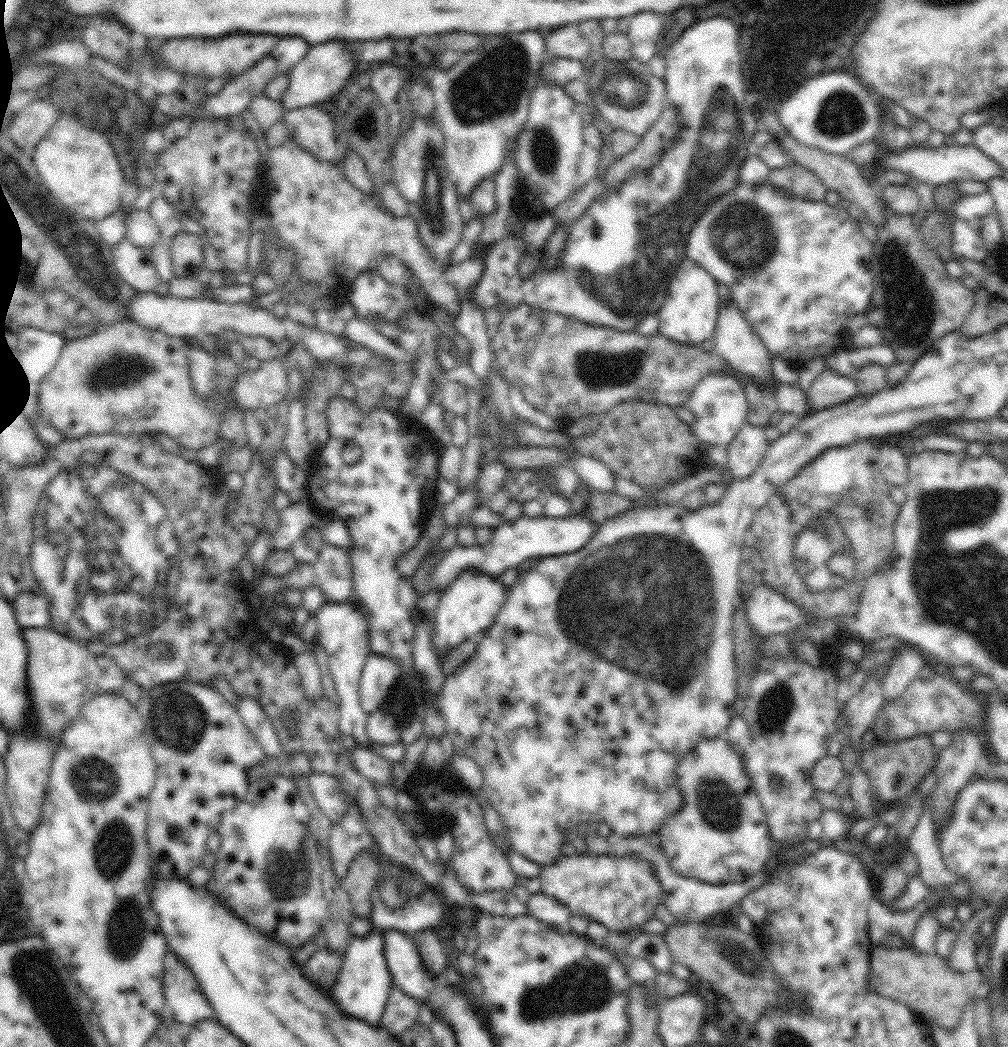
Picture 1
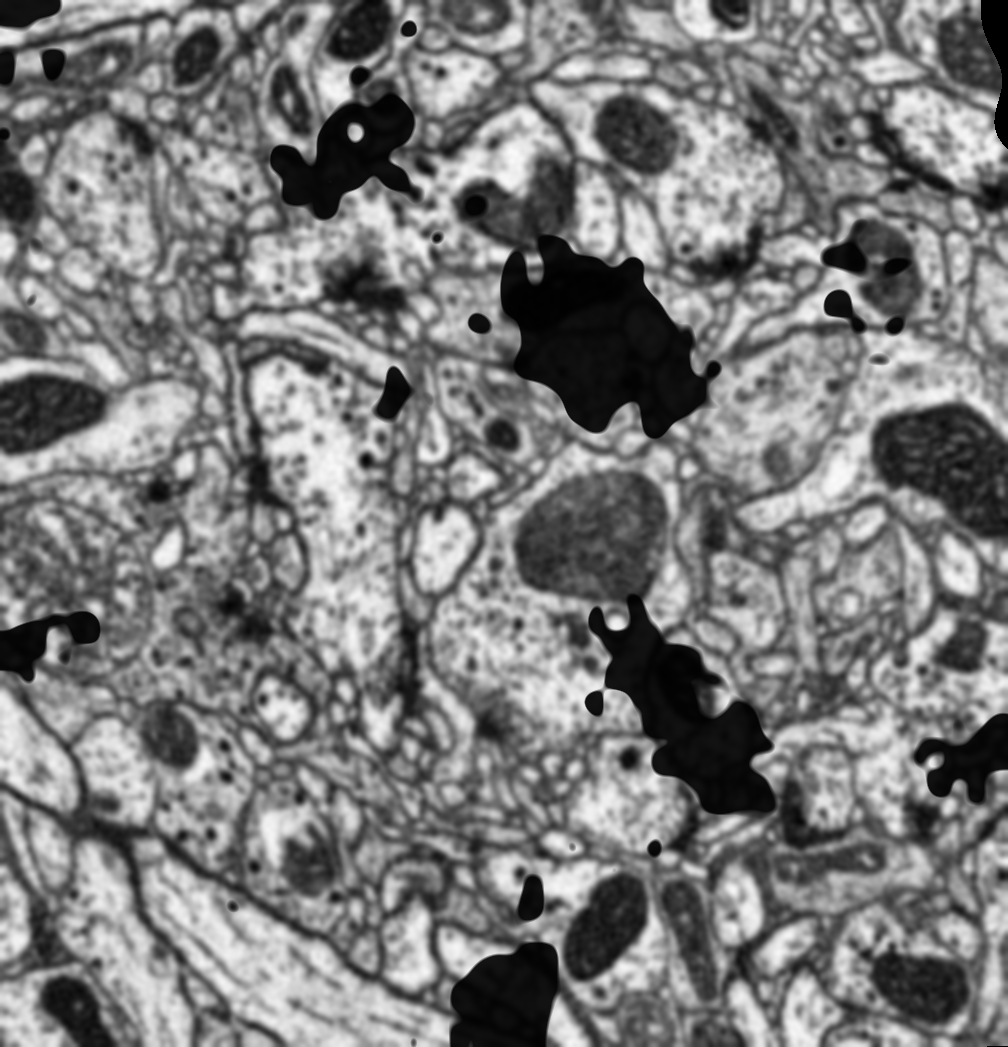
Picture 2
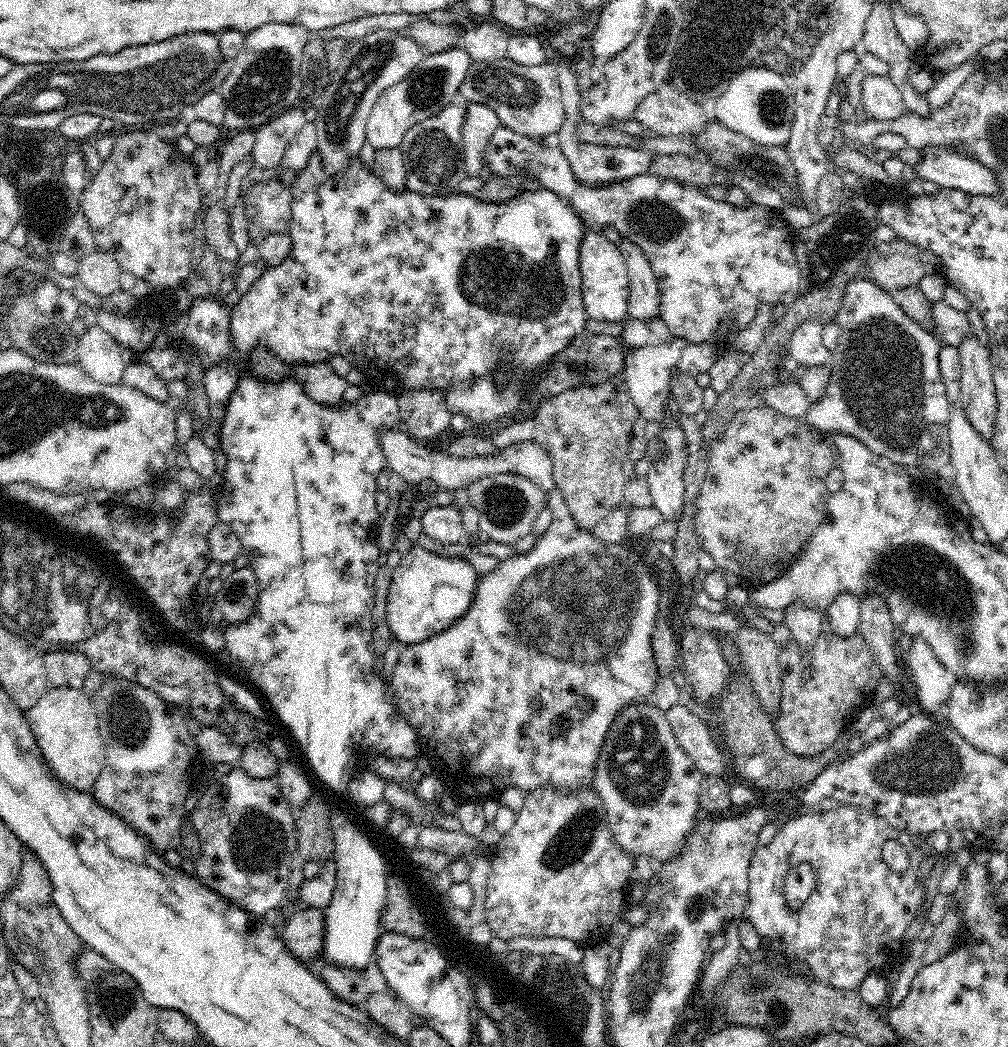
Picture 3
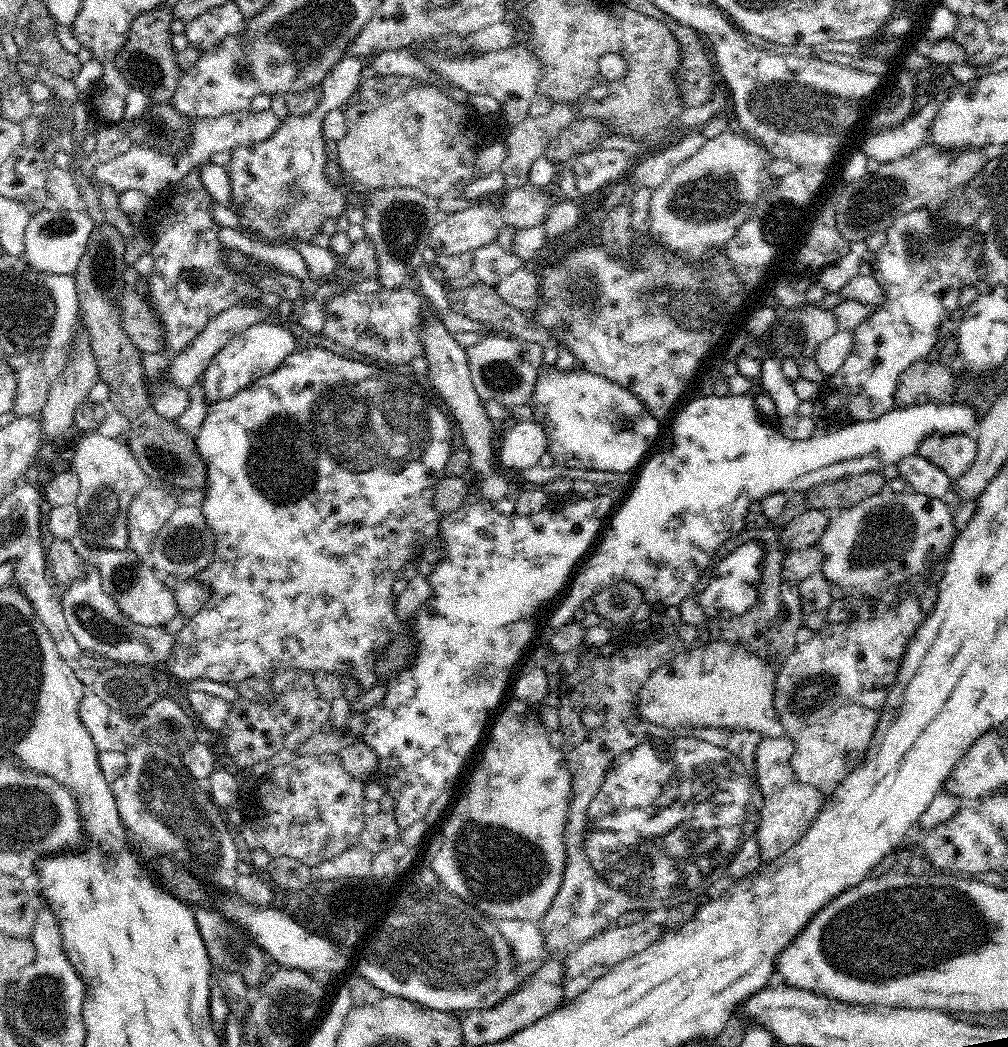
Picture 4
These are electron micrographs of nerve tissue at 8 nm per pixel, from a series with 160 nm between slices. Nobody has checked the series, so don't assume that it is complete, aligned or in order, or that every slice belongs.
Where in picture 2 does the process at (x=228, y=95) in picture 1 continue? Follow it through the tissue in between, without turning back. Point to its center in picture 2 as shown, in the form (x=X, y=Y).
(x=158, y=31)

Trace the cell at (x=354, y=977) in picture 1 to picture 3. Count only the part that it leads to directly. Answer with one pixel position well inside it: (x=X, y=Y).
(x=300, y=488)

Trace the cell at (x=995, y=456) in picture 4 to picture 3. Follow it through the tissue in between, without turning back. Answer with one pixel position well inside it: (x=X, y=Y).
(x=349, y=983)

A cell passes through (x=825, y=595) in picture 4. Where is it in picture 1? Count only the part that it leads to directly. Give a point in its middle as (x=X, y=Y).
(x=250, y=711)

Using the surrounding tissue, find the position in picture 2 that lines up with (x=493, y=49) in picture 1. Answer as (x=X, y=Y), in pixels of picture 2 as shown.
(x=345, y=1)

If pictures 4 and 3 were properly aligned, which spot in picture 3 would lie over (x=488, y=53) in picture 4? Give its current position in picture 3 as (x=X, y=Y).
(x=830, y=576)

